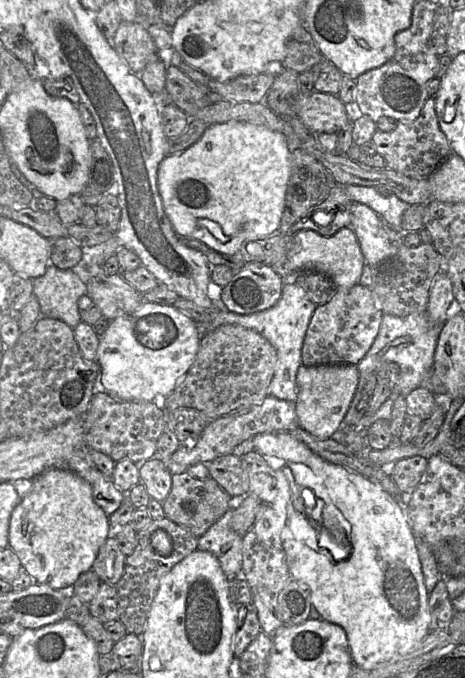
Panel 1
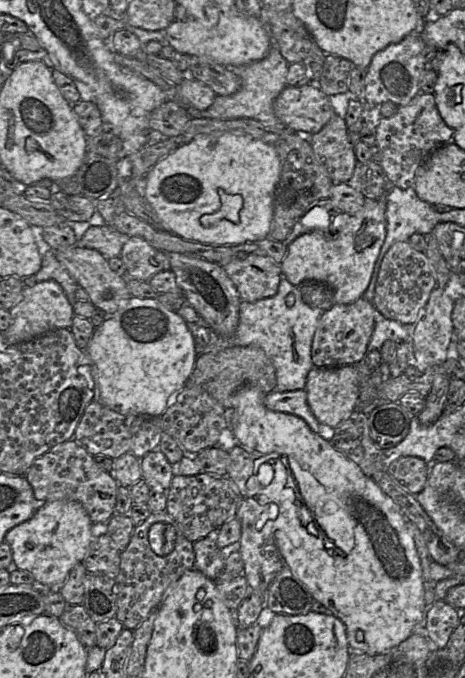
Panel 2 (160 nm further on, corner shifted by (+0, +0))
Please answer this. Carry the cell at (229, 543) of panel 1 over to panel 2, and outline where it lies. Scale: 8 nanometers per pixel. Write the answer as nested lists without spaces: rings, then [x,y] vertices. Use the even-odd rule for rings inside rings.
[[[217,531],[193,543],[195,562],[194,568],[209,579],[215,580],[224,570],[226,550],[221,550],[216,544]]]

